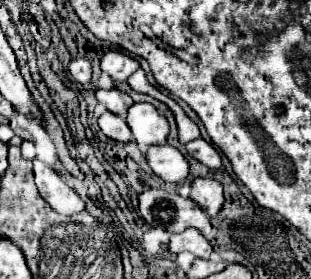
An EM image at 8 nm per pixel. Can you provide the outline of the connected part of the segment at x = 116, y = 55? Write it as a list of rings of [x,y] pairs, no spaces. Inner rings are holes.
[[[108,50],[100,60],[100,68],[112,80],[124,82],[132,72],[136,72],[140,68],[140,64],[138,64],[138,60],[124,54],[122,50]]]

